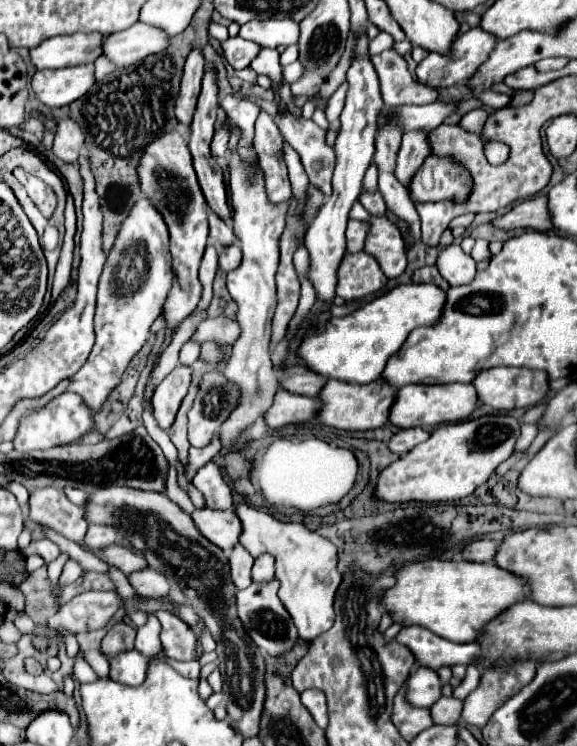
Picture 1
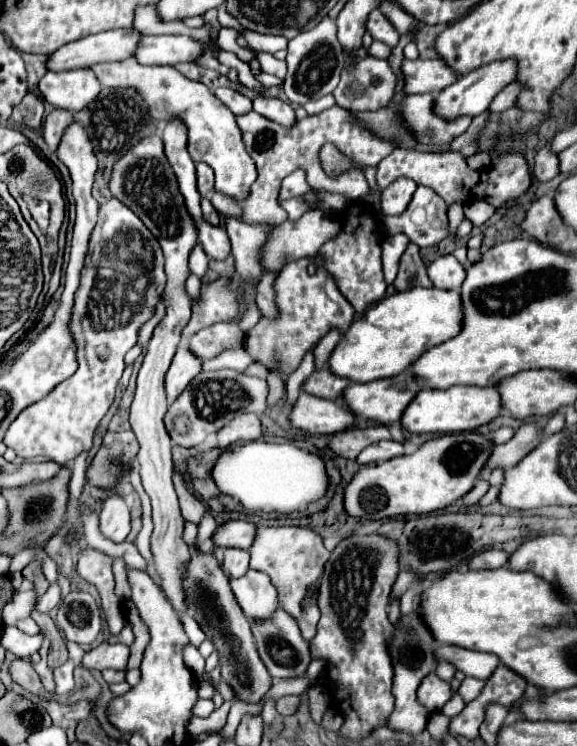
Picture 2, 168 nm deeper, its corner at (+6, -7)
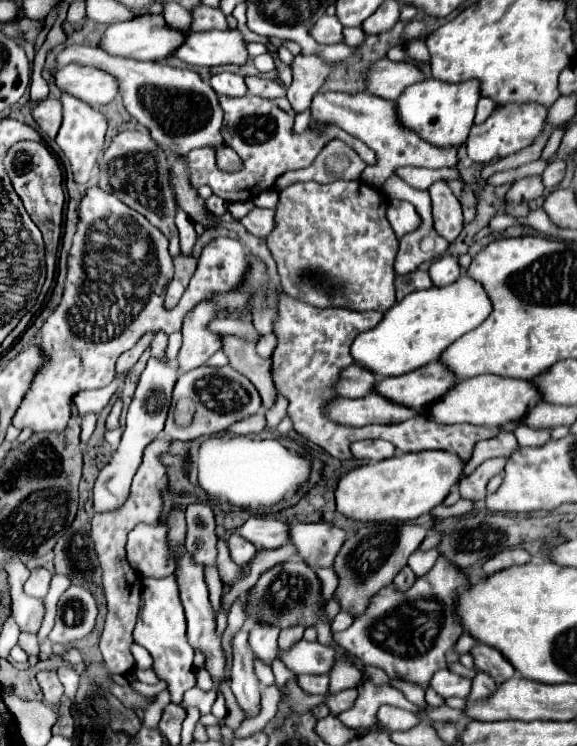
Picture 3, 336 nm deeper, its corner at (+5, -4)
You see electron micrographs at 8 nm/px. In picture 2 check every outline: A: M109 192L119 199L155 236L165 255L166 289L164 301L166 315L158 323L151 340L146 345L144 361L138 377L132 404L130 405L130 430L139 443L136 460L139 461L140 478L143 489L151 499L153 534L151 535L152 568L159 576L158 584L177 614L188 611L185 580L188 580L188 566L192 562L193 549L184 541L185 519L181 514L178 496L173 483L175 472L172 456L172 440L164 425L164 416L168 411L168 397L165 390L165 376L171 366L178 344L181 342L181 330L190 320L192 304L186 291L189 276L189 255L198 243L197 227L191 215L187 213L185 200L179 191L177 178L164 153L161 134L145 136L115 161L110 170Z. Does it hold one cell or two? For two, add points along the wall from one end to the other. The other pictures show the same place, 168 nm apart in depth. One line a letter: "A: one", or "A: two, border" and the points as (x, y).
A: one

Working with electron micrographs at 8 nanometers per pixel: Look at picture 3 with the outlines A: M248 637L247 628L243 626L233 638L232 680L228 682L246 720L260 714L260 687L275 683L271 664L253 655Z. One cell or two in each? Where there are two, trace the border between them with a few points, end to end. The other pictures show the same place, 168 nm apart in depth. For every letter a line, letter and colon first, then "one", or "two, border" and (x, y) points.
A: two, border (254, 656), (252, 658), (252, 668), (261, 686)

